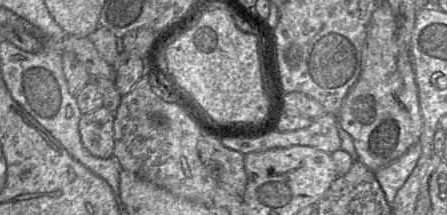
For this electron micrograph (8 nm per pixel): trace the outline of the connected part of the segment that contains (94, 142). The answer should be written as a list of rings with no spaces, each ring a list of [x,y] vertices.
[[[102,106],[82,114],[79,133],[83,146],[95,157],[109,158],[114,150],[114,113]]]

